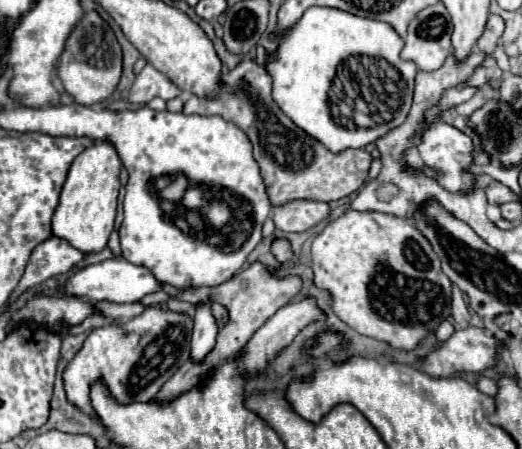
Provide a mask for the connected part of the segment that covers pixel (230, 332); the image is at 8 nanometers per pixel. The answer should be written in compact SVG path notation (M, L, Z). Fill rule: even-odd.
M254 263L250 269L246 269L244 273L232 277L230 281L218 285L218 287L200 287L200 289L186 289L186 291L178 291L176 295L170 295L166 291L158 291L152 295L146 295L142 299L144 305L162 305L170 299L180 299L180 301L188 301L188 303L196 303L196 301L216 301L228 307L230 313L230 321L234 321L234 325L226 325L220 329L218 333L218 341L216 347L212 349L212 355L208 355L208 367L216 367L220 363L226 361L226 357L230 357L234 351L242 349L250 337L256 333L256 329L260 329L264 325L264 321L268 317L272 317L284 303L290 303L294 299L294 295L300 293L302 281L300 277L284 277L284 279L276 279L262 263Z

